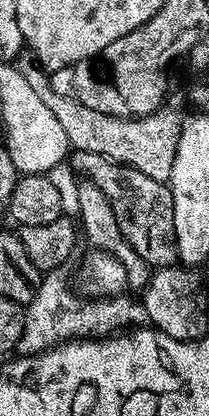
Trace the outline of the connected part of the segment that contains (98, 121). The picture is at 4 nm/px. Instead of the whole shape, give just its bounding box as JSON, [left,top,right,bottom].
[19,62,184,183]

